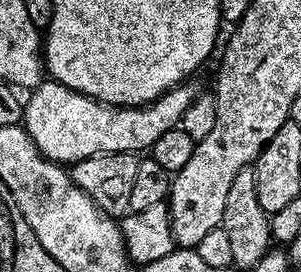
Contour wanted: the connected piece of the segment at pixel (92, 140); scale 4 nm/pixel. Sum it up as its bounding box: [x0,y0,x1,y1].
[22,77,198,165]

